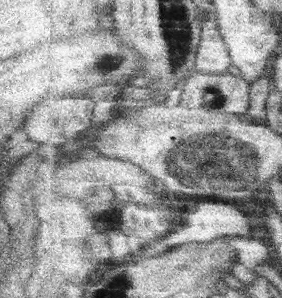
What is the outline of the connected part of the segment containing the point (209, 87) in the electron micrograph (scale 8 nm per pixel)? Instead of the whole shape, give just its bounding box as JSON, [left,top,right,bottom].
[180,73,250,114]

